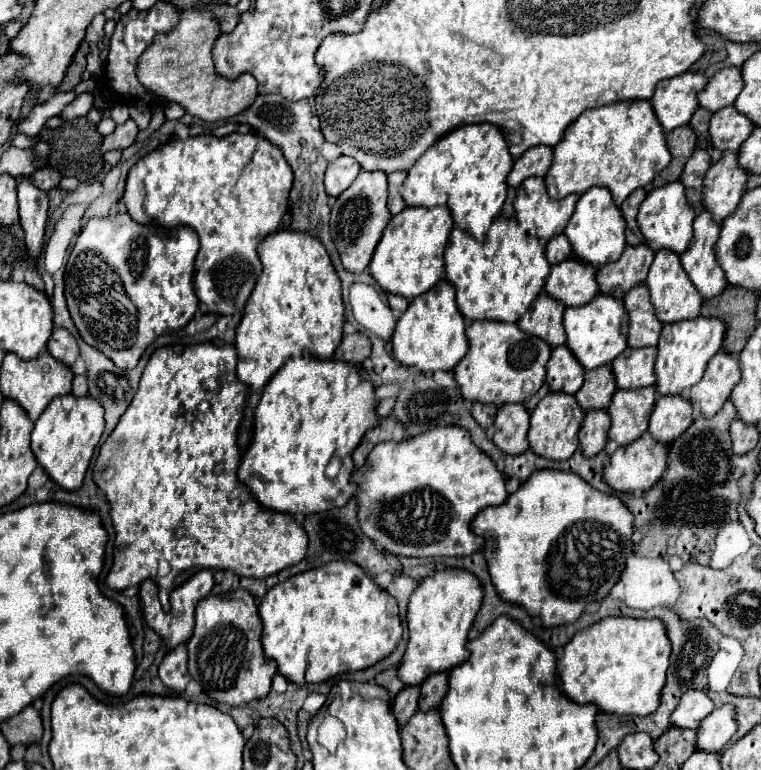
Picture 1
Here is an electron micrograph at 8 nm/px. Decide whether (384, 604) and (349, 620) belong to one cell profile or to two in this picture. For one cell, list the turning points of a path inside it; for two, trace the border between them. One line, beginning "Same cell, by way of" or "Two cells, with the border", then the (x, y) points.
Same cell, by way of (367, 611)

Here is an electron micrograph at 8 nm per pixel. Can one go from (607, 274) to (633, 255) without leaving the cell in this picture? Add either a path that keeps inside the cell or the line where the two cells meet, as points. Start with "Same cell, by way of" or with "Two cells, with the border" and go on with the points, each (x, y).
Same cell, by way of (625, 258)

